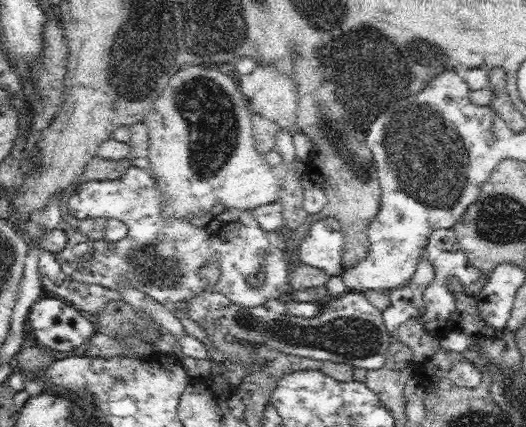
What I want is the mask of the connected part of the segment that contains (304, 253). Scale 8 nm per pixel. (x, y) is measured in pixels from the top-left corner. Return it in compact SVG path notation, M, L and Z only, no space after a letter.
M326 217L308 225L305 238L298 245L300 263L319 268L328 276L340 275L344 237L339 222Z

